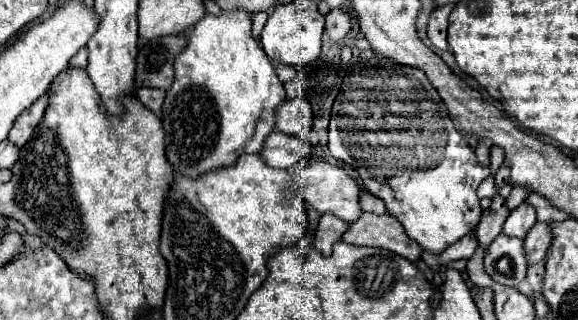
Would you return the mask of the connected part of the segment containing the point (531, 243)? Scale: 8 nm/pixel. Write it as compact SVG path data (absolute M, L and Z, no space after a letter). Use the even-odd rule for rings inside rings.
M536 223L526 239L524 239L524 253L528 259L528 265L536 265L538 261L542 261L546 257L548 251L548 243L550 243L550 233L548 233L548 223Z

